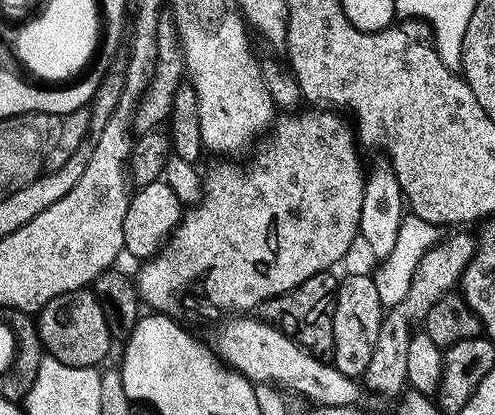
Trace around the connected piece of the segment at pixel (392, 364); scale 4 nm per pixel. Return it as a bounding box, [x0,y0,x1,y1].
[361,230,476,398]

